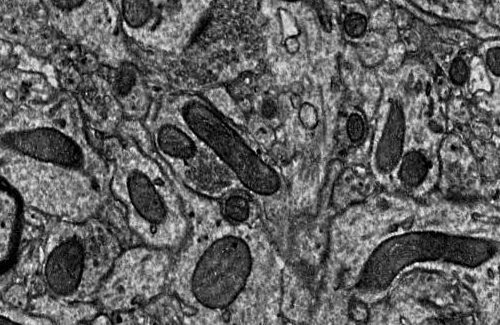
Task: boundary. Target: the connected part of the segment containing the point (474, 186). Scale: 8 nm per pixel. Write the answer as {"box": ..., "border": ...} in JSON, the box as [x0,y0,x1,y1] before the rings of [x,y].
{"box":[437,132,484,200],"border":[[[449,132],[439,148],[441,164],[437,190],[451,200],[481,199],[484,178],[469,143]]]}

